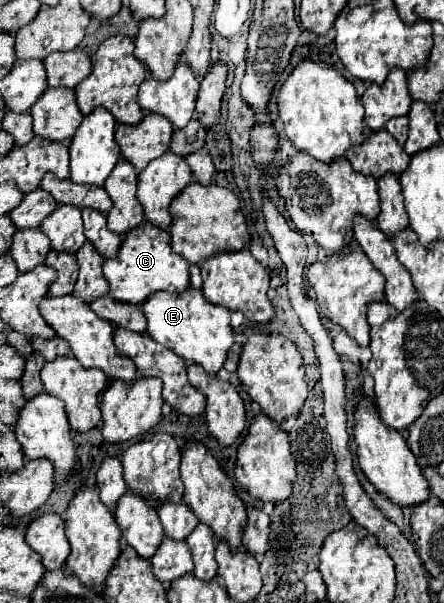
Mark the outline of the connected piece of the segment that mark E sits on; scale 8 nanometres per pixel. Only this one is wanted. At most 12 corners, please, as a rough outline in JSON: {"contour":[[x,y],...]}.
{"contour":[[202,292],[152,294],[148,336],[216,376],[230,312]]}

